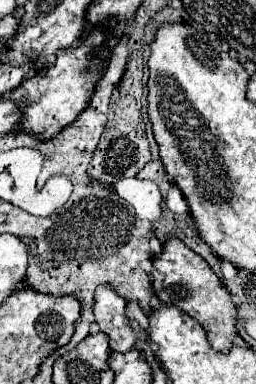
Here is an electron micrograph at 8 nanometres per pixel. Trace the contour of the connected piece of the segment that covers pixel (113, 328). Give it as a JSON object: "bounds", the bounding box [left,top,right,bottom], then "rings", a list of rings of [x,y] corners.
{"bounds":[93,285,135,353],"rings":[[[109,285],[95,291],[93,315],[97,329],[109,337],[109,349],[127,353],[135,343],[135,333],[125,317],[127,301],[119,297]]]}

